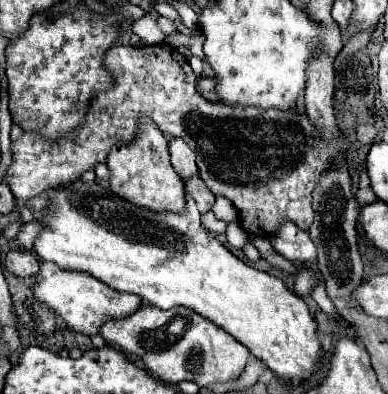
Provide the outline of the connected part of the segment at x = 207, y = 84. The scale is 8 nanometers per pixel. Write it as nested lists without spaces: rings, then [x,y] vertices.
[[[199,78],[199,82],[197,82],[197,92],[199,92],[199,94],[203,94],[203,98],[205,98],[205,100],[215,102],[217,98],[215,98],[213,86],[215,86],[215,80],[213,80],[213,78]]]

